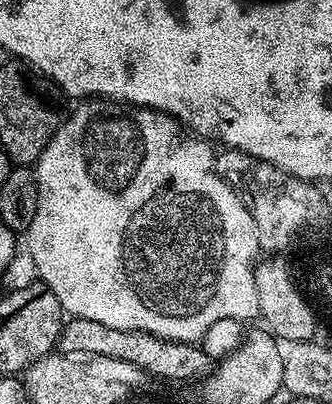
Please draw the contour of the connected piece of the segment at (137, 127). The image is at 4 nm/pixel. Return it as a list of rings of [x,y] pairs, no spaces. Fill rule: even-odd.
[[[88,97],[74,104],[76,107],[72,109],[71,116],[64,118],[59,124],[57,133],[49,141],[49,145],[45,145],[45,149],[41,153],[41,157],[33,164],[33,170],[37,183],[37,211],[33,216],[33,221],[25,230],[27,244],[25,250],[29,257],[33,259],[36,266],[38,278],[46,290],[53,293],[57,297],[57,301],[63,307],[64,312],[68,316],[84,319],[85,321],[97,321],[101,325],[109,325],[109,329],[121,329],[122,331],[140,331],[141,333],[149,333],[158,339],[168,339],[169,341],[181,341],[182,343],[198,344],[202,340],[203,335],[209,329],[209,325],[214,325],[216,321],[222,321],[224,317],[237,319],[240,321],[248,321],[247,319],[255,319],[258,316],[257,286],[254,280],[257,260],[261,255],[259,245],[259,234],[257,233],[257,225],[253,225],[253,217],[249,217],[249,209],[243,204],[243,199],[239,196],[239,192],[235,190],[231,184],[226,183],[224,179],[215,171],[216,152],[211,151],[212,144],[208,140],[198,137],[187,137],[191,139],[182,139],[179,136],[181,132],[180,124],[176,123],[170,115],[166,115],[164,111],[152,111],[150,107],[133,107],[124,105],[118,101],[112,101],[106,97]]]

